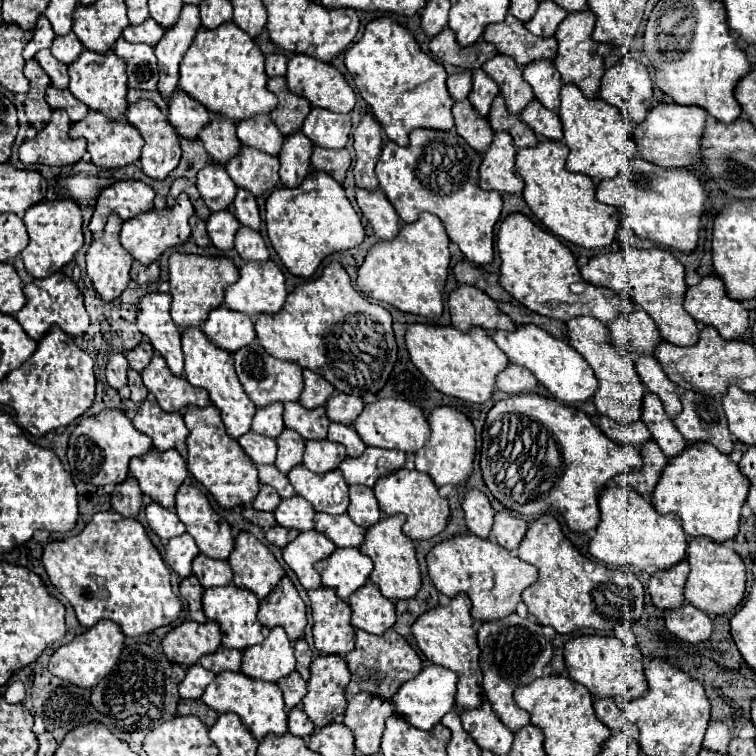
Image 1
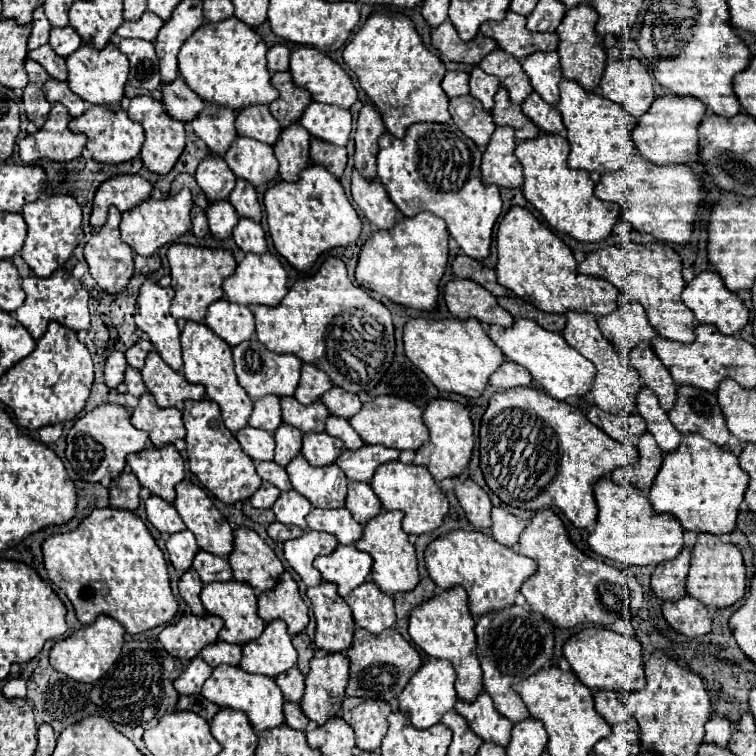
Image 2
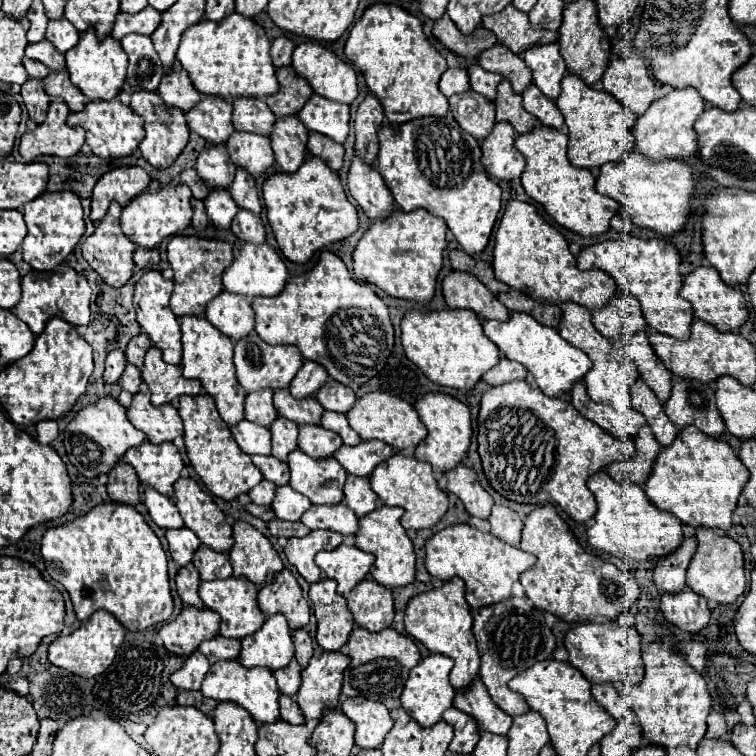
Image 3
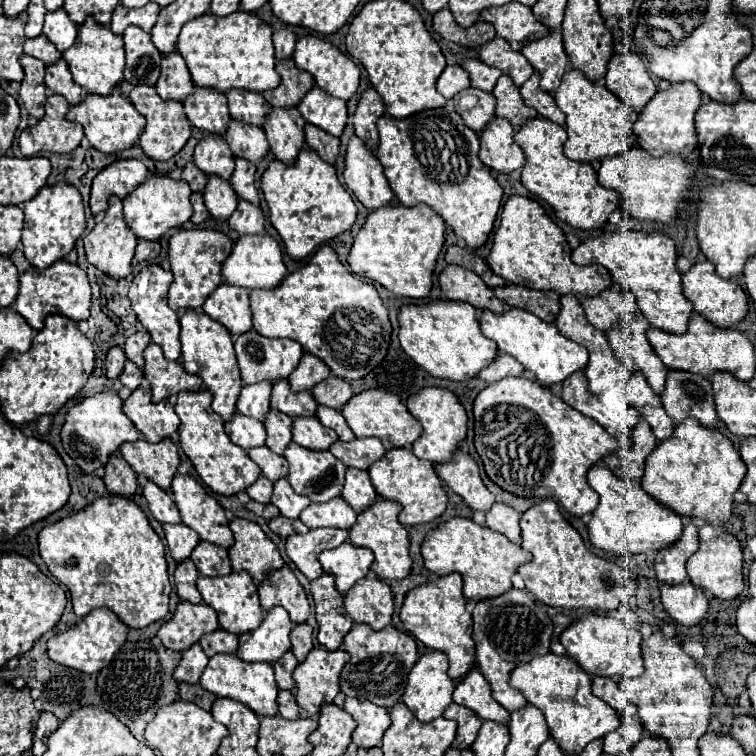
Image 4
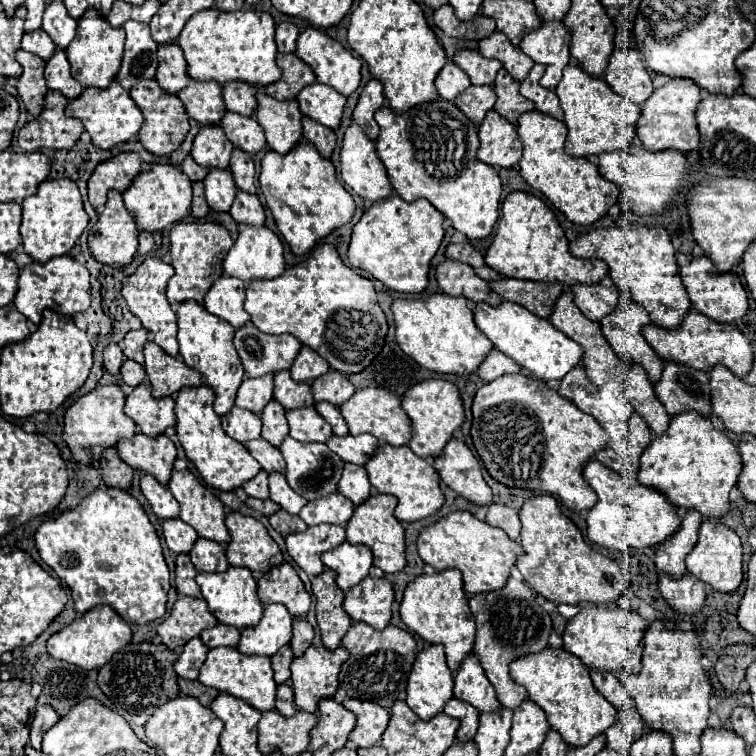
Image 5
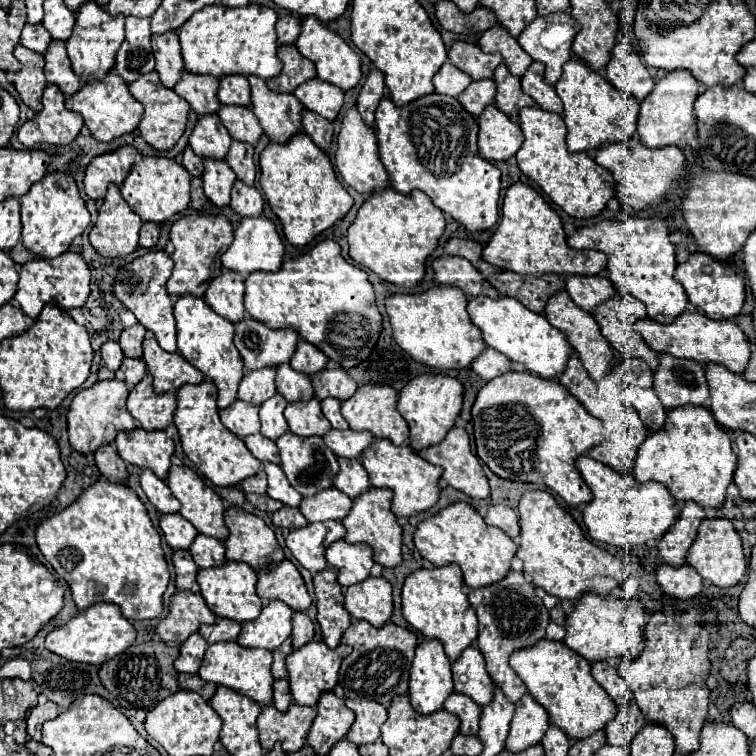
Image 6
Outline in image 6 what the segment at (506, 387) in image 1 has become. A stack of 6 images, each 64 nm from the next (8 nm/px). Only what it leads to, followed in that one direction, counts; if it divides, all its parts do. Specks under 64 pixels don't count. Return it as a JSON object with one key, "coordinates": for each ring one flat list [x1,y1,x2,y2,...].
{"coordinates":[[486,348,486,350,472,362,472,370,474,370,480,378,484,378,484,380,492,380,492,378,496,378,496,376,500,376,500,374,504,374,504,372,510,372,510,370,512,370,512,362,510,362,504,354,496,352,494,348]]}

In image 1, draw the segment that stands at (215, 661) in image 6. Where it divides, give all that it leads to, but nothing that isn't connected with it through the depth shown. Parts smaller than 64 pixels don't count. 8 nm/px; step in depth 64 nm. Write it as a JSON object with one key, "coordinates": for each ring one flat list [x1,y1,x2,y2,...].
{"coordinates":[[220,672,214,678,214,682,206,688,202,702,218,714,238,714,242,724,252,732,252,736,258,742,264,740,264,736,268,734,282,736,284,732,288,732,288,714,280,688,276,684,268,684,262,680,248,680,248,676,244,676,242,672]]}

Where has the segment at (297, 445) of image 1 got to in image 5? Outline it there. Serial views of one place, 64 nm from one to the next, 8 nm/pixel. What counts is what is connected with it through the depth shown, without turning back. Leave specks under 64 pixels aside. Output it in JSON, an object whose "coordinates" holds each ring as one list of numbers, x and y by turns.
{"coordinates":[[270,402,264,410,262,410,262,438,266,442,270,442,272,446,280,448,280,444,284,442,284,438,288,436,288,420,284,416,284,408,278,402]]}

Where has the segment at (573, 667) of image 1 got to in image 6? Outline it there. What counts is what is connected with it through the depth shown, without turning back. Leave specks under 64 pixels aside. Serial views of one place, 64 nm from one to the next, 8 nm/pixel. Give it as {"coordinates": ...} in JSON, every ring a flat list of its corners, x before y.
{"coordinates":[[584,594,574,606,574,612,566,616,566,636,564,644,586,658,590,664,610,658,634,660,644,648,644,626,646,626,646,608,638,600,608,600,596,594]]}

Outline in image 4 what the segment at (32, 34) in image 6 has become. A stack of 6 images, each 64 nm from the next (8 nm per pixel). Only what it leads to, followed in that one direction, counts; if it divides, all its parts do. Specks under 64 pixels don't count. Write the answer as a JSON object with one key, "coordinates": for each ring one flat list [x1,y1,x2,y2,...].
{"coordinates":[[38,36,32,40,26,40,24,44,24,52,32,58,38,58,46,64,56,64,56,60,62,58,62,54,54,48,54,44,46,38,46,36]]}

